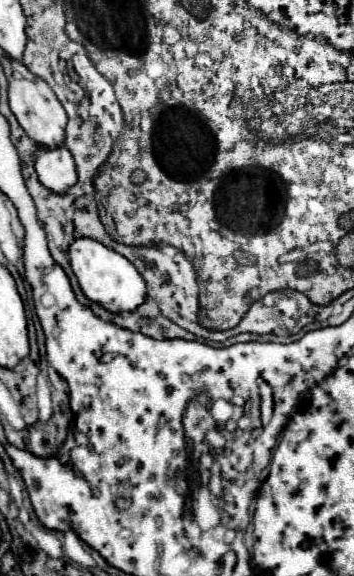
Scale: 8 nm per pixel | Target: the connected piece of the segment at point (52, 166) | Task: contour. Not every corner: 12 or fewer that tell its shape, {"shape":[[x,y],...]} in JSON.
{"shape":[[64,146],[38,148],[36,172],[54,194],[78,182],[76,162]]}

